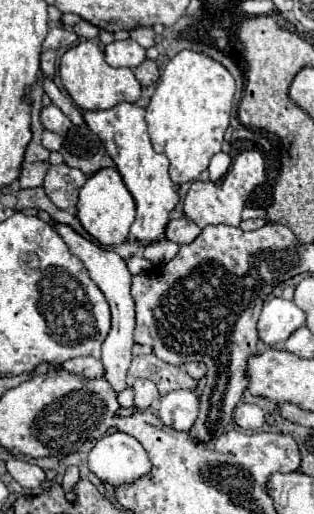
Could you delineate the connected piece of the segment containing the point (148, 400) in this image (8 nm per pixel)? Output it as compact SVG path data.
M136 378L132 382L132 388L134 388L134 406L138 410L146 410L146 408L154 406L154 402L158 400L158 388L152 380Z

